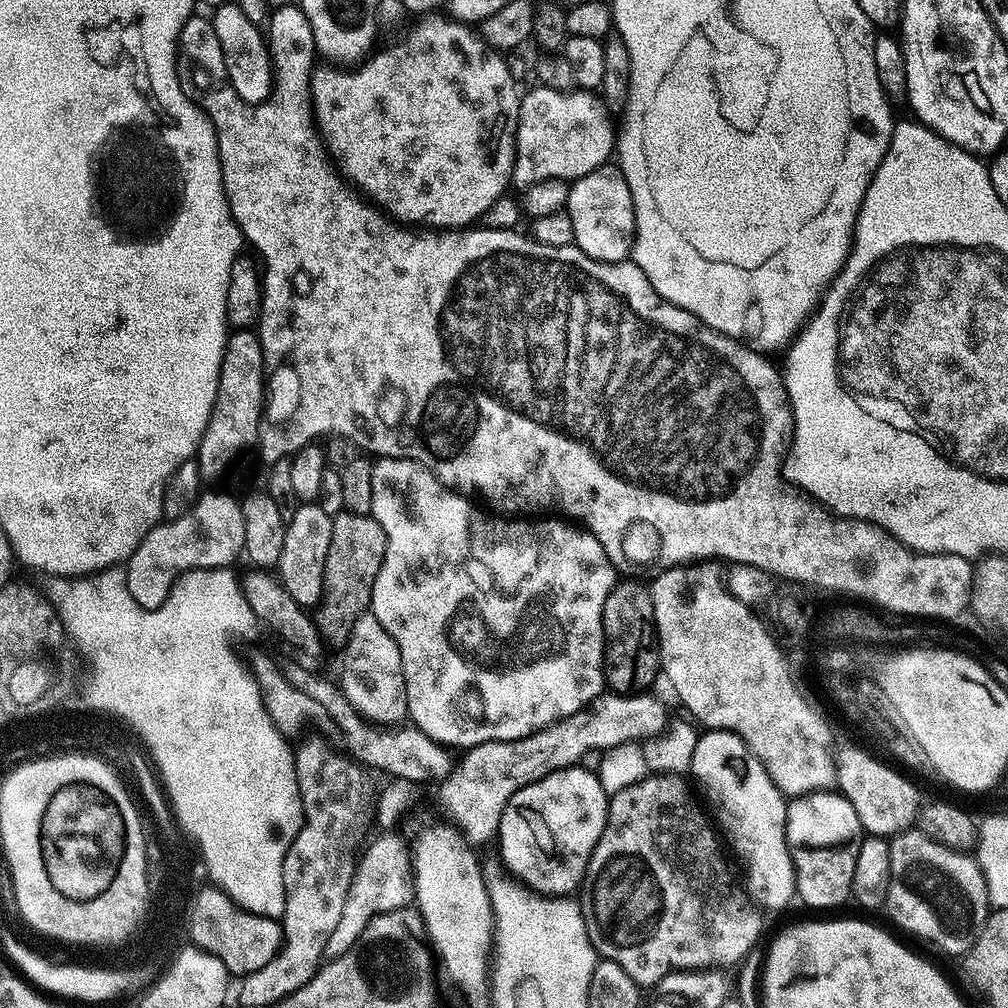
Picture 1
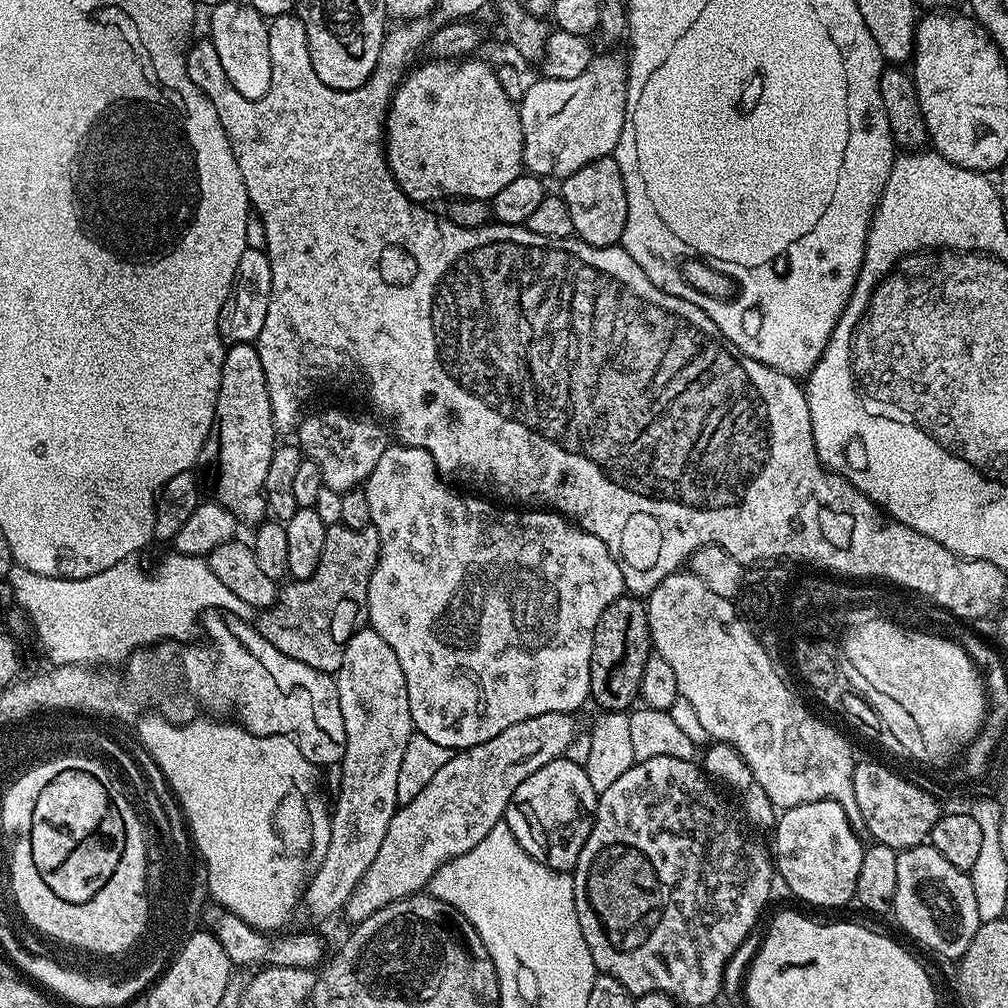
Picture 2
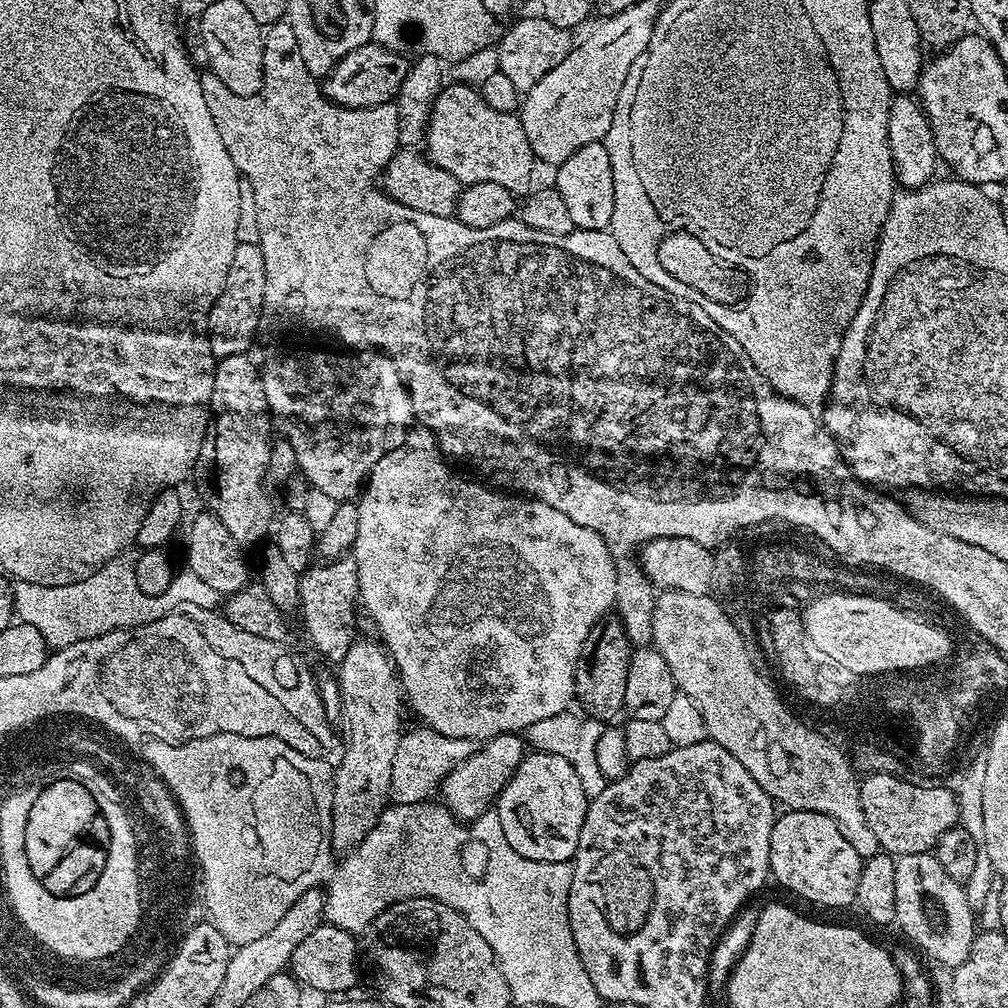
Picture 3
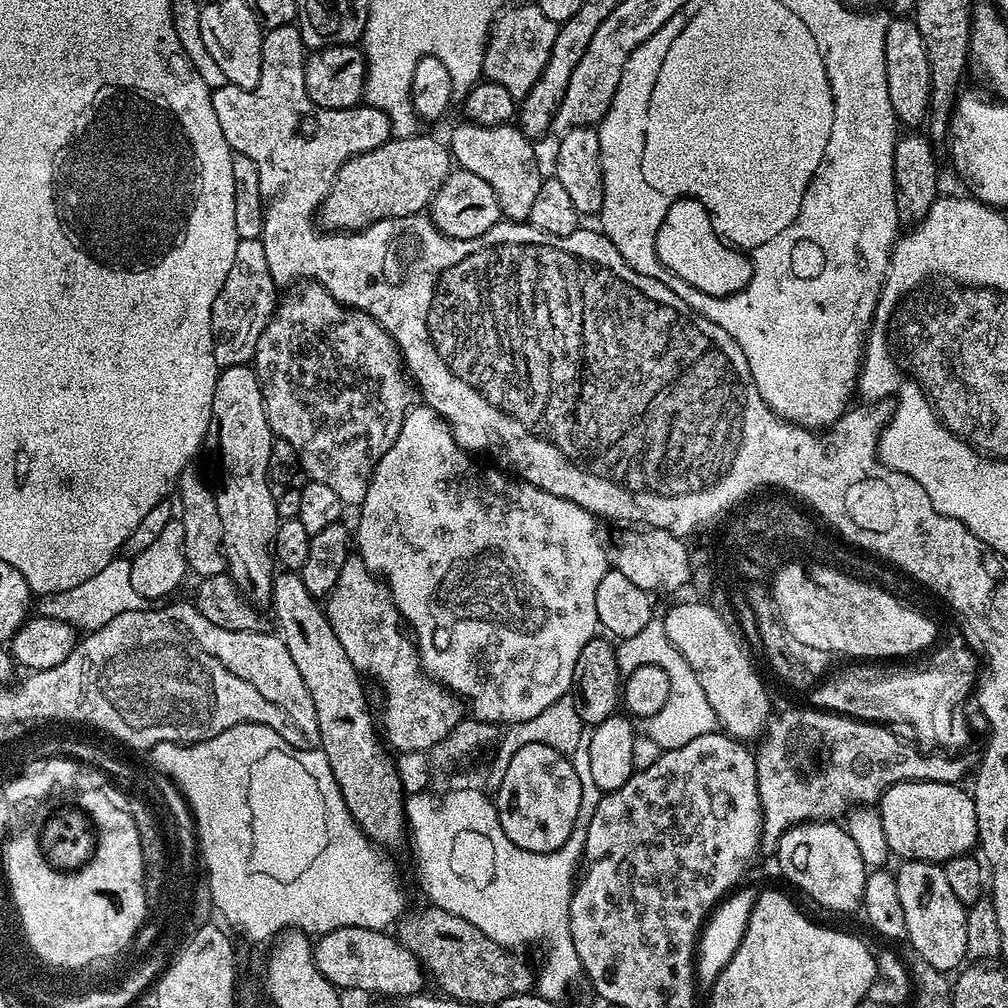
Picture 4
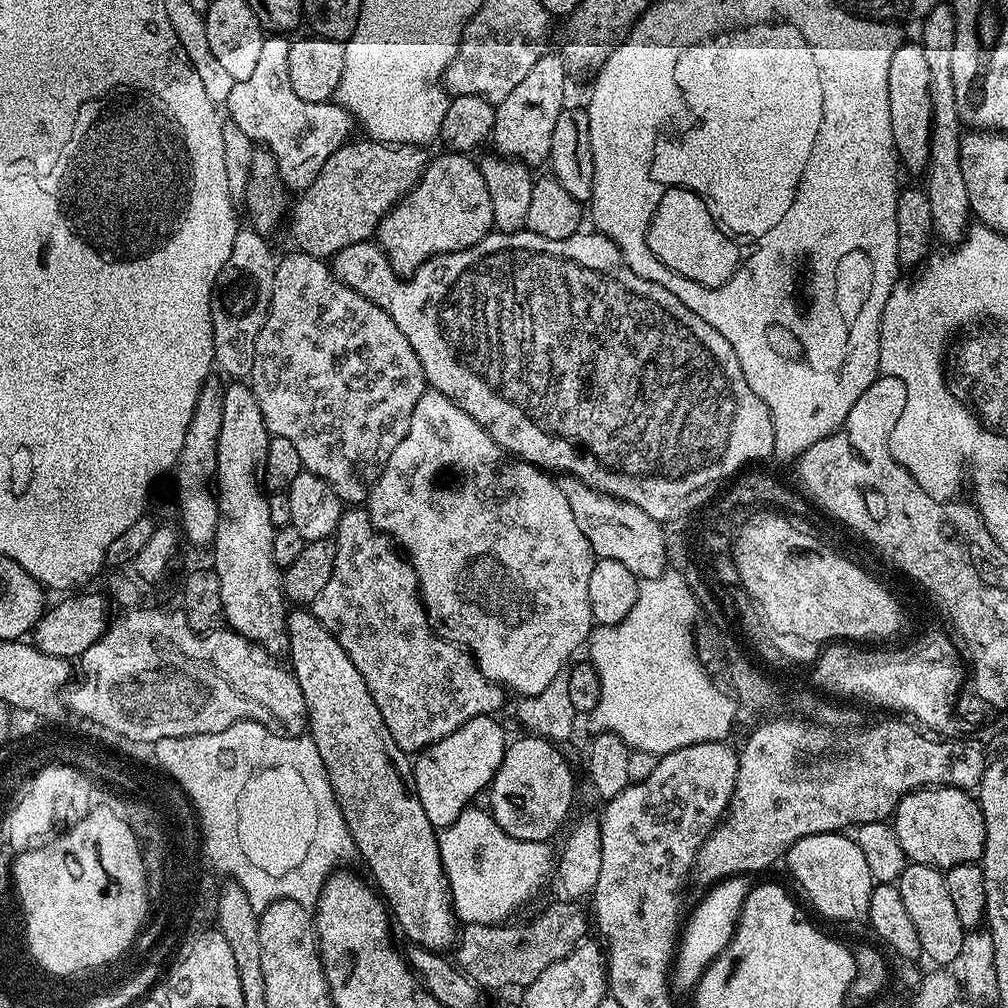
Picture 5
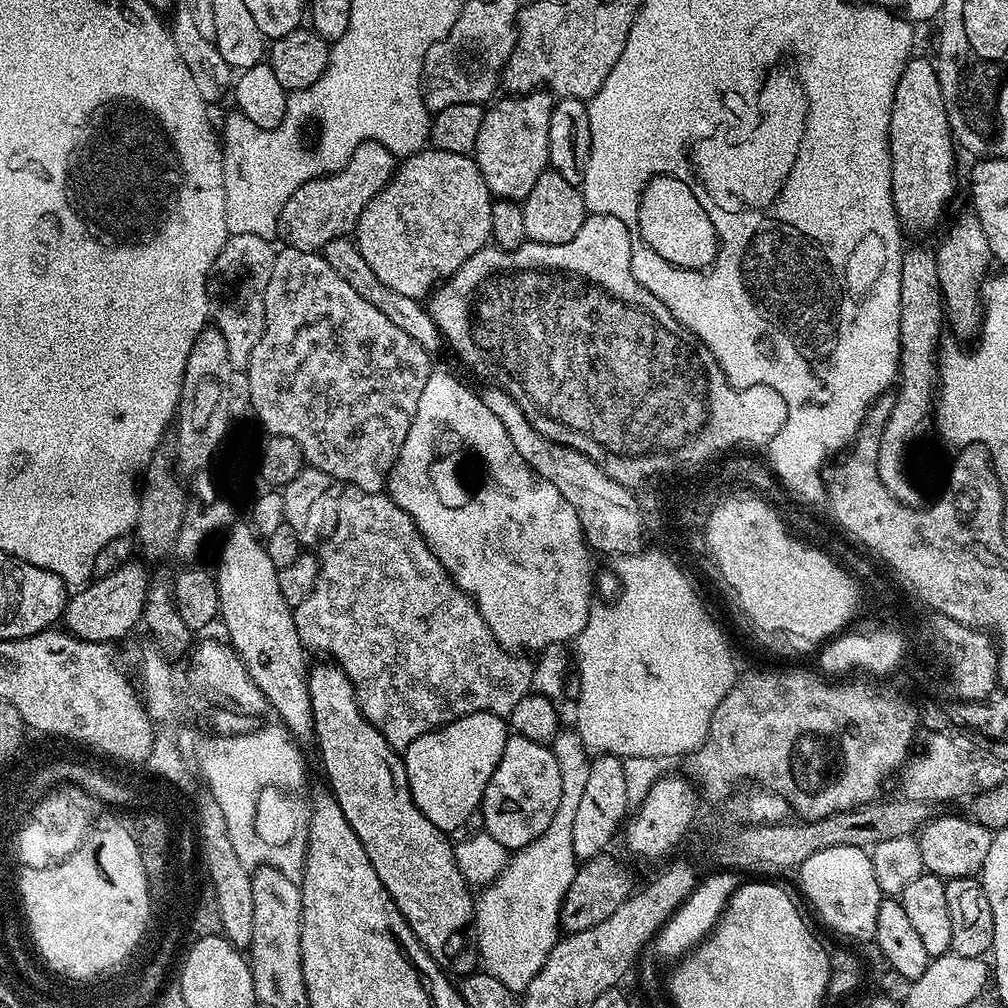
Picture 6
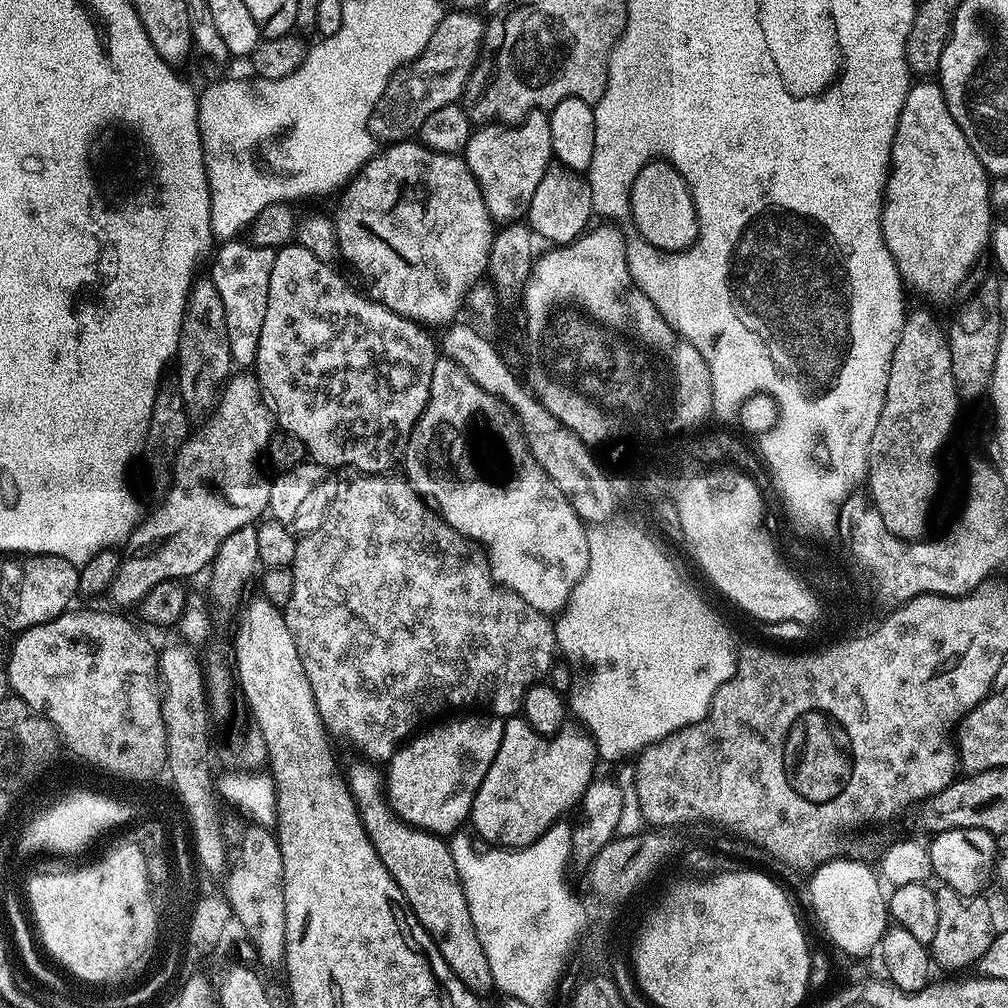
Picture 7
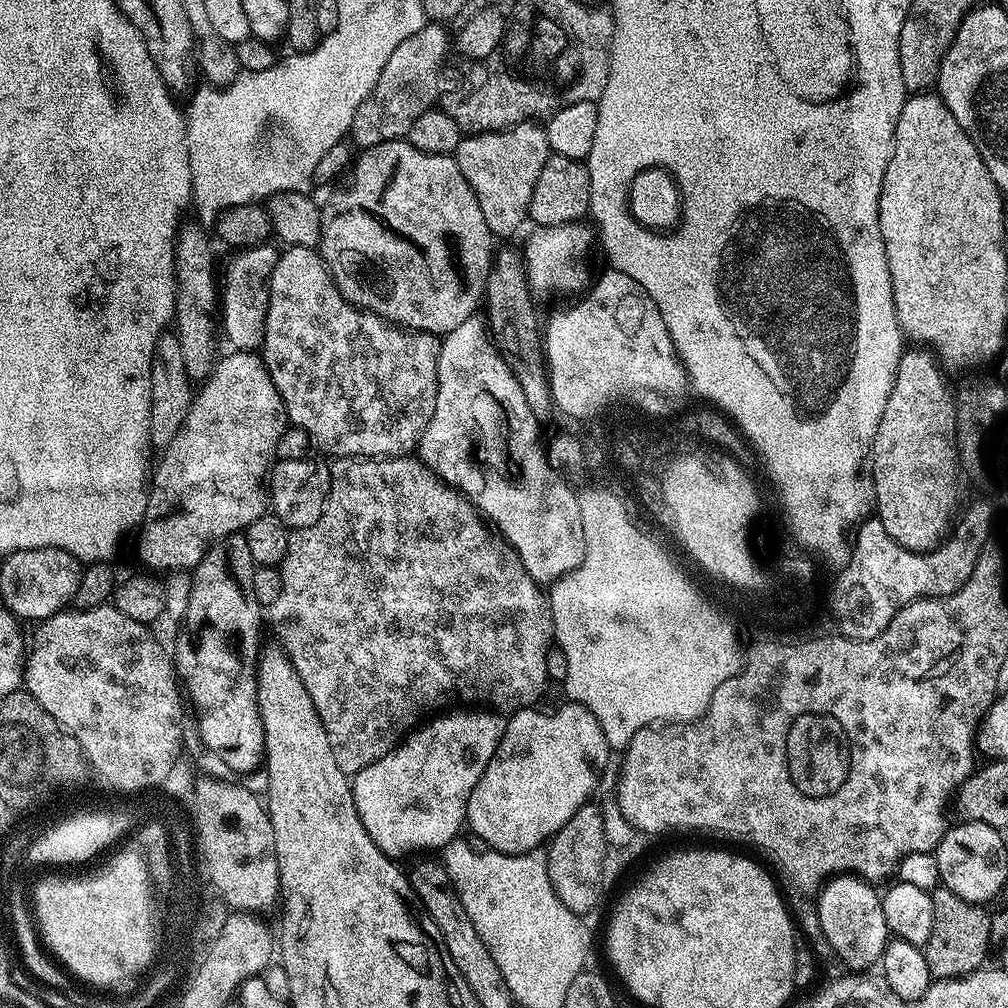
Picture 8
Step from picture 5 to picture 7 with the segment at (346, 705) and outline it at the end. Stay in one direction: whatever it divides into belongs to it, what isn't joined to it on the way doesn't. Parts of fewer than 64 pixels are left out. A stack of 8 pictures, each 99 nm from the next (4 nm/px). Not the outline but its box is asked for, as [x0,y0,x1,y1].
[346,758,494,993]

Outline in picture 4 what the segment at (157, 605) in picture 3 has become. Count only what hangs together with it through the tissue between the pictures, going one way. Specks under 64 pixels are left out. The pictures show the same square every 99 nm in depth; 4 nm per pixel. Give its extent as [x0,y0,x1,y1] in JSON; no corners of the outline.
[39,559,146,634]

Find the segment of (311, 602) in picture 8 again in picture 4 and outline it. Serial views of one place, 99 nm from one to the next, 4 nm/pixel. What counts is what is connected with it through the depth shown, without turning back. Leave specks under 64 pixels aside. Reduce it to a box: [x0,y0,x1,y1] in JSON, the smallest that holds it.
[326,555,462,753]

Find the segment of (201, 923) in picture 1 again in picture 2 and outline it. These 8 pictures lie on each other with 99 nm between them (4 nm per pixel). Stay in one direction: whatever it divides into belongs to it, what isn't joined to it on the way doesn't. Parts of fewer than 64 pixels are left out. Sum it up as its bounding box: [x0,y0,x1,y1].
[202,906,325,969]

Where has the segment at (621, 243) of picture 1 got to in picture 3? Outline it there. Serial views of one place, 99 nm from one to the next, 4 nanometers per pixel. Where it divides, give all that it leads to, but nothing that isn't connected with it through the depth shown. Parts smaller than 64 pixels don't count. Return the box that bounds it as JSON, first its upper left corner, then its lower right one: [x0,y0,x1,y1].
[554,142,614,232]

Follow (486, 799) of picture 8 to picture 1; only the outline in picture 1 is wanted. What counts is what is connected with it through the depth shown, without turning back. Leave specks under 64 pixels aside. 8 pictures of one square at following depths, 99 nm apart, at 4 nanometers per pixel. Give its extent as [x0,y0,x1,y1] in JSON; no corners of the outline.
[498,766,610,895]

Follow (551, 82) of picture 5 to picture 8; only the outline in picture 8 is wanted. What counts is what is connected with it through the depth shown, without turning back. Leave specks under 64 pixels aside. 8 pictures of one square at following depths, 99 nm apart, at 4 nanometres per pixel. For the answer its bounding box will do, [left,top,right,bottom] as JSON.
[456,122,550,237]

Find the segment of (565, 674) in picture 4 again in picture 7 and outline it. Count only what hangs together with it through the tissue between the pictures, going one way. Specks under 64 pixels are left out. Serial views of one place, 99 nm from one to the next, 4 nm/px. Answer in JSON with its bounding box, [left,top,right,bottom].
[402,358,589,614]

